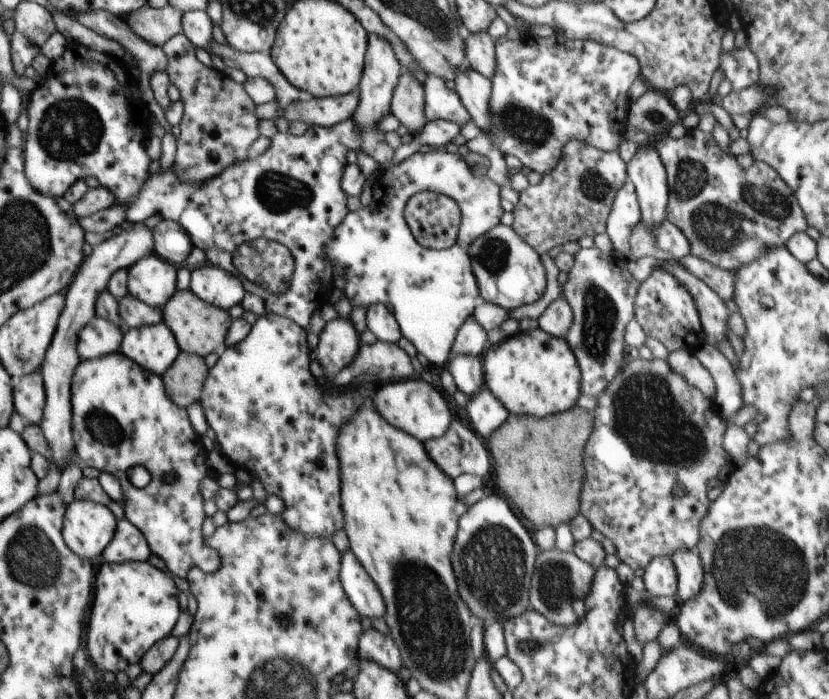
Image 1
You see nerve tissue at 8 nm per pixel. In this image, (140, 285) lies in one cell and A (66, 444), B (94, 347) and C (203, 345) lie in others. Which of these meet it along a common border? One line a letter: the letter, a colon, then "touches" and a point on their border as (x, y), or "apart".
A: touches (139, 258)
B: apart
C: touches (168, 298)

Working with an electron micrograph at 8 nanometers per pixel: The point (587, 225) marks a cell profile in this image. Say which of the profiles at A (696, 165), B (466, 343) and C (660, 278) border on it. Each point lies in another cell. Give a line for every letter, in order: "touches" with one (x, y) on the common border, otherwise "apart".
A: apart
B: apart
C: apart

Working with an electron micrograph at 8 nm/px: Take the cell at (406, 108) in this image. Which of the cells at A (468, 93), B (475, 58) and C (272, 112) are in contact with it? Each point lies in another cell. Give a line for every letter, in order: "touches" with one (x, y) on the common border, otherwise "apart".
A: apart
B: apart
C: apart

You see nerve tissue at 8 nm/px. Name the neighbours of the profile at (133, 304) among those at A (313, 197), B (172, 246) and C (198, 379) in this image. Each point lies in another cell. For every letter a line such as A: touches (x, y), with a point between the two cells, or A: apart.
A: apart
B: apart
C: apart

